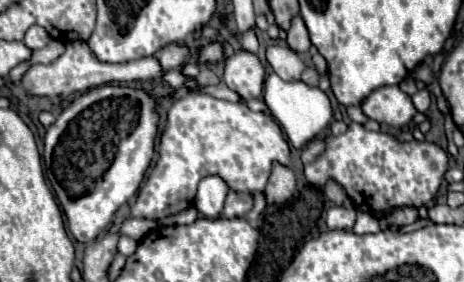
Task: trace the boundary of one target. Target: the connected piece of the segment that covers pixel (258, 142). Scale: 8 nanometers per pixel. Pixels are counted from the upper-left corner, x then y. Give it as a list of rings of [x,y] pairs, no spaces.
[[[188,94],[176,100],[168,110],[168,124],[160,138],[160,152],[158,152],[156,166],[152,168],[150,176],[146,178],[144,186],[138,192],[136,204],[132,206],[132,216],[158,220],[186,210],[194,202],[198,182],[210,174],[218,174],[220,178],[224,178],[230,190],[254,194],[258,190],[264,190],[274,160],[288,166],[290,146],[280,126],[274,122],[274,118],[270,118],[270,114],[252,112],[244,102],[226,102],[226,100],[212,98],[208,94]]]

